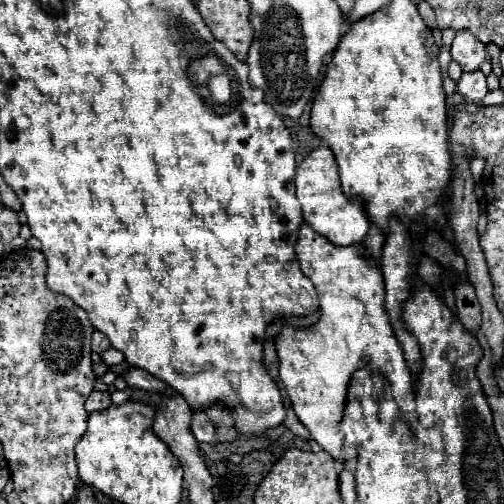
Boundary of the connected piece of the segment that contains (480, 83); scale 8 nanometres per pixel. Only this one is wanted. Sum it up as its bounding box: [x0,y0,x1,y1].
[459,71,487,103]

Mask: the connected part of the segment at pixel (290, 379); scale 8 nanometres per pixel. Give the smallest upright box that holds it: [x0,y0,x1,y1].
[277,223,417,463]

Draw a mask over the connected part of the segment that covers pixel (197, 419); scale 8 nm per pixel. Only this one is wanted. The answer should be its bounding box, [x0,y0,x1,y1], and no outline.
[191,411,215,443]

